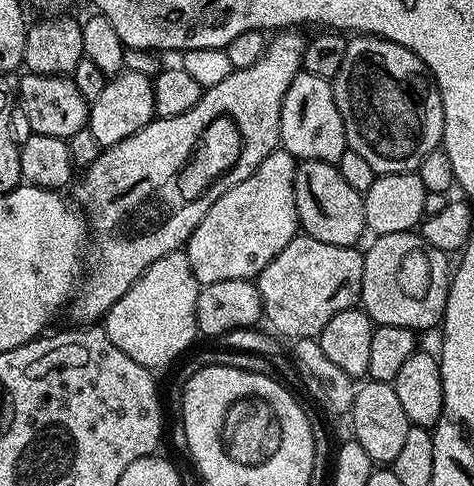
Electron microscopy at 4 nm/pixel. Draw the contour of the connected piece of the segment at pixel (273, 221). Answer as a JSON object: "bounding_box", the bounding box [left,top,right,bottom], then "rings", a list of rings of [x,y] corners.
{"bounding_box":[185,148,300,286],"rings":[[[276,148],[272,154],[265,156],[261,164],[241,184],[229,188],[205,212],[205,220],[197,224],[193,236],[189,236],[185,252],[189,256],[189,268],[193,268],[193,276],[197,276],[200,284],[208,286],[217,284],[217,280],[241,280],[242,278],[258,279],[260,272],[300,233],[299,217],[297,216],[297,200],[295,199],[295,167],[297,159],[289,151]]]}

